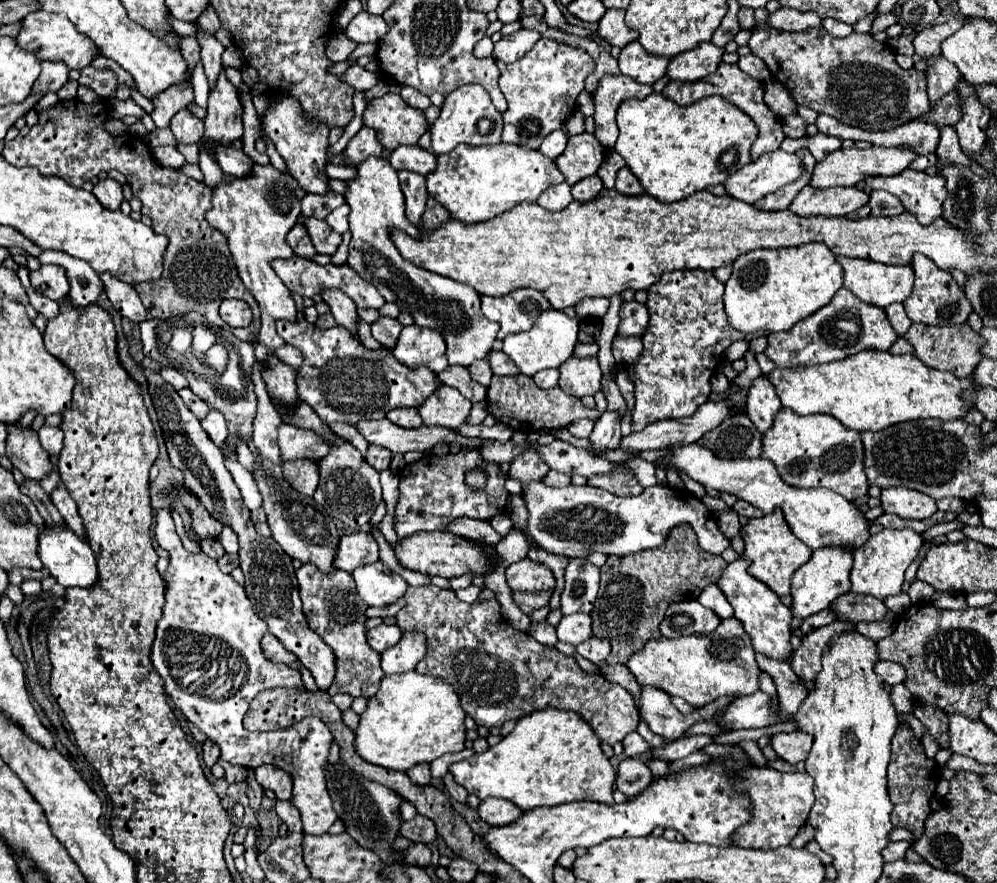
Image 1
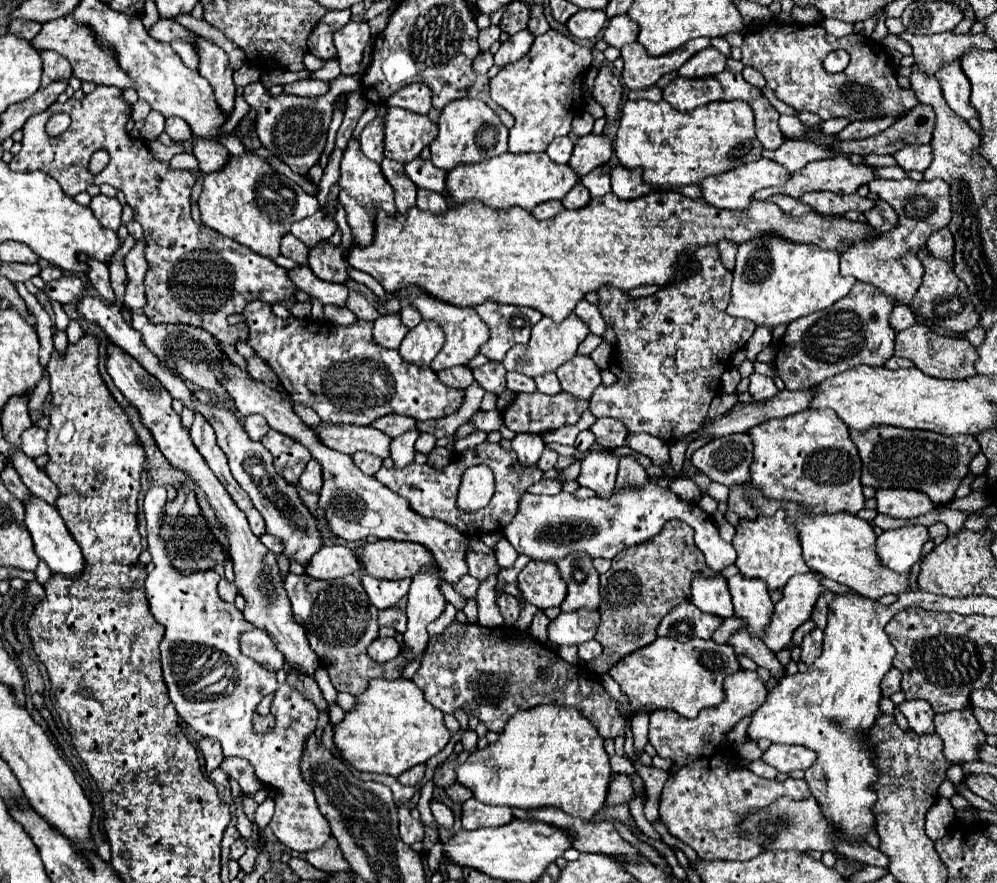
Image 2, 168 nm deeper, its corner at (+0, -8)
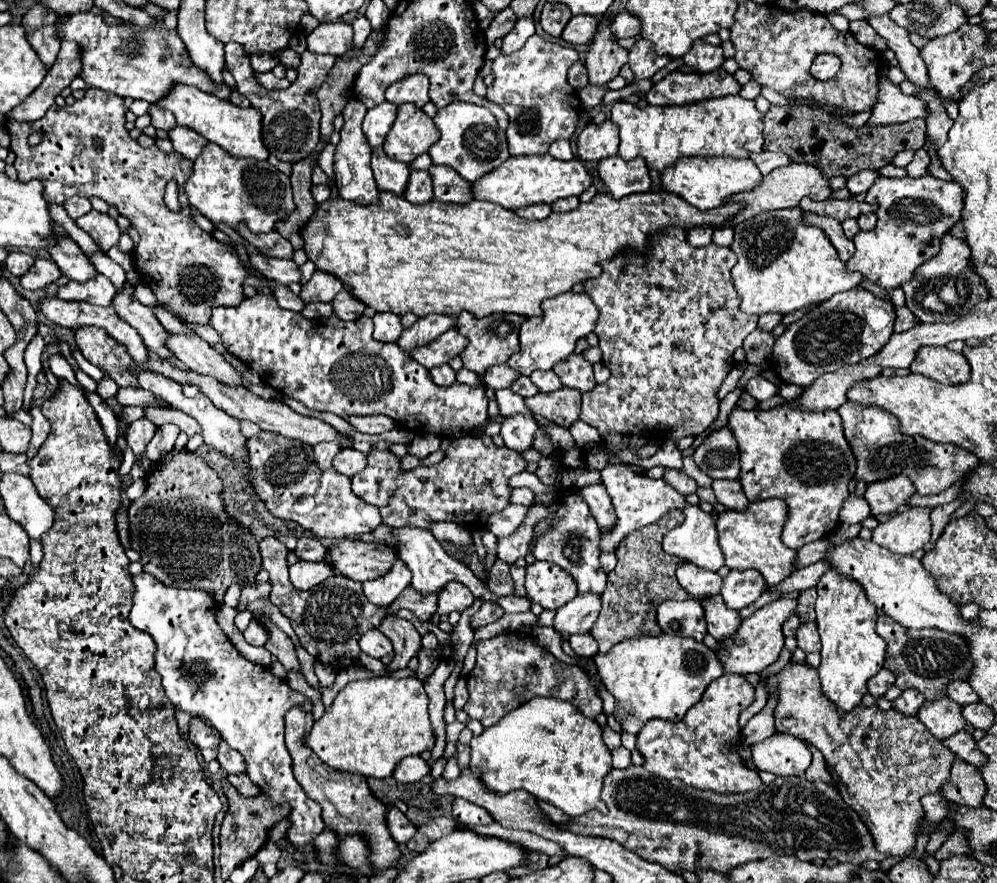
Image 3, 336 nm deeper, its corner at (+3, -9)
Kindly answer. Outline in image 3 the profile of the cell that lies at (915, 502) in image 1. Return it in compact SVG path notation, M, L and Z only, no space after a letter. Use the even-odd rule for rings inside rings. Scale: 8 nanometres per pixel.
M890 477L886 481L874 481L866 487L864 499L868 501L872 515L896 513L908 505L908 499L916 493L912 481L906 477Z

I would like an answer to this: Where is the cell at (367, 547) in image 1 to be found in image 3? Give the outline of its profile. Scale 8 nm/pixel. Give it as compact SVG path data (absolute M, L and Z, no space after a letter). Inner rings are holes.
M298 561L290 565L290 583L298 591L308 591L318 583L322 583L324 579L328 579L330 575L334 575L334 569L326 561L320 561L320 563Z

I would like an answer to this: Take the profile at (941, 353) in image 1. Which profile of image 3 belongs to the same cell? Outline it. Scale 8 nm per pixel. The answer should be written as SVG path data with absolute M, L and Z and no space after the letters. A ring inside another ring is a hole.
M946 347L920 349L914 363L910 365L910 371L946 385L960 385L970 381L970 365L966 357Z

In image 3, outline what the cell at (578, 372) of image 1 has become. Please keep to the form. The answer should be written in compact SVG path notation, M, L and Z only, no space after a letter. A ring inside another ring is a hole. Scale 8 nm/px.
M570 355L568 359L556 363L554 373L560 377L564 387L578 389L580 393L592 391L596 387L592 363L588 363L582 355Z

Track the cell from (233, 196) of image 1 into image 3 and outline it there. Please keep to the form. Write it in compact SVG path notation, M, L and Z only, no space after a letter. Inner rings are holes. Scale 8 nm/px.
M208 143L200 157L194 161L192 175L186 179L186 195L190 205L194 205L212 223L224 223L232 229L238 223L246 223L252 233L268 233L282 213L292 213L296 209L292 201L290 179L272 167L268 161L256 161L252 157L234 157L214 143Z

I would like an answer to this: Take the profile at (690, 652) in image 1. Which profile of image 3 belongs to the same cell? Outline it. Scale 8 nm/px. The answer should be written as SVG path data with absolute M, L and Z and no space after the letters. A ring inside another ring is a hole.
M668 633L626 639L608 653L594 655L594 663L600 681L616 699L616 721L628 733L638 733L650 719L682 721L688 709L702 699L706 687L722 675L722 665L712 649L696 639Z

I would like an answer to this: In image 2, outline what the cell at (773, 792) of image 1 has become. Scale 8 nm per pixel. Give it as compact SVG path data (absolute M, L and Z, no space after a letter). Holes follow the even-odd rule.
M741 670L735 672L733 676L725 678L725 684L731 684L731 688L727 688L727 698L713 708L705 708L699 712L697 718L689 720L683 716L677 716L677 712L669 712L669 710L655 710L651 712L649 718L649 742L653 744L653 748L657 750L659 756L663 758L671 758L673 763L668 771L669 780L663 786L663 794L661 794L661 804L659 804L659 816L663 818L663 822L667 824L669 832L673 836L677 836L679 840L683 840L685 844L689 844L701 858L707 860L751 860L757 854L765 852L767 844L771 842L769 836L765 834L757 834L755 838L745 836L743 834L743 824L747 822L747 816L767 808L769 804L773 804L775 800L789 796L791 800L805 800L811 796L809 792L809 784L801 778L787 778L785 782L779 780L765 780L755 776L753 772L745 770L745 768L725 768L725 754L719 756L719 748L725 744L725 734L743 718L749 716L749 712L753 712L755 708L759 708L767 696L767 688L763 686L763 682L759 682L757 672L749 672L749 670Z

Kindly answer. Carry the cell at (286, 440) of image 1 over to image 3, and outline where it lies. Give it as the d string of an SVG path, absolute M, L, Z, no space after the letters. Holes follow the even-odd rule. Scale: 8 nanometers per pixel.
M260 431L246 441L246 449L246 467L250 469L254 493L266 503L266 509L274 517L282 521L294 521L302 529L312 531L322 539L356 539L364 533L372 533L382 523L378 509L352 493L350 479L346 479L342 473L336 475L336 471L326 473L314 465L314 453L310 445L278 437L278 433Z

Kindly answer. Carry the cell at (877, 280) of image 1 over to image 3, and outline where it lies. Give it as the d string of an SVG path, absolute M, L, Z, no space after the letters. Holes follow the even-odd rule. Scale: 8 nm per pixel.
M932 175L918 179L878 177L866 193L866 203L878 203L878 225L854 237L856 253L846 263L850 271L860 271L868 281L892 291L900 283L910 281L914 269L934 257L942 237L960 221L964 207L964 191L954 181L942 181Z

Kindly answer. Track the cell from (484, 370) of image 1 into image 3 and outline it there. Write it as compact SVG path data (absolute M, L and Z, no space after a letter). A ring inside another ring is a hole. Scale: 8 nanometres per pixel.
M494 365L486 371L484 375L484 381L486 381L486 387L492 387L492 389L502 389L502 387L510 387L516 379L520 377L520 373L508 365Z

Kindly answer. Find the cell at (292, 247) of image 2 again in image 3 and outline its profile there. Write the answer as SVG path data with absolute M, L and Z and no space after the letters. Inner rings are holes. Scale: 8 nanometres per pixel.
M238 225L238 235L242 235L250 245L254 245L262 255L268 257L280 257L280 259L290 259L292 257L292 245L286 241L278 231L254 235L246 225Z

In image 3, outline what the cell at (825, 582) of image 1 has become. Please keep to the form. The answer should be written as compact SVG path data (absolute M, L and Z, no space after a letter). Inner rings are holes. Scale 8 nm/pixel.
M778 599L762 609L758 609L754 615L742 619L738 627L738 637L730 637L730 641L718 643L714 653L722 661L724 673L734 673L734 675L750 675L750 673L760 673L768 665L772 665L782 647L784 647L784 635L782 635L782 623L794 613L796 609L796 599Z

